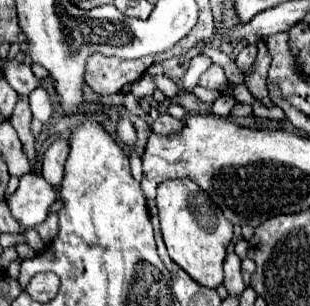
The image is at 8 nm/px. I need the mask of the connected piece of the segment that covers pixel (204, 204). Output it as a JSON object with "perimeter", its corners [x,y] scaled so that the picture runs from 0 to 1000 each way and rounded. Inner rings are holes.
{"perimeter":[[[532,588],[506,614],[506,680],[519,719],[519,765],[539,824],[635,928],[700,941],[719,922],[719,850],[752,778],[752,732],[719,712],[713,686],[623,588]]]}

